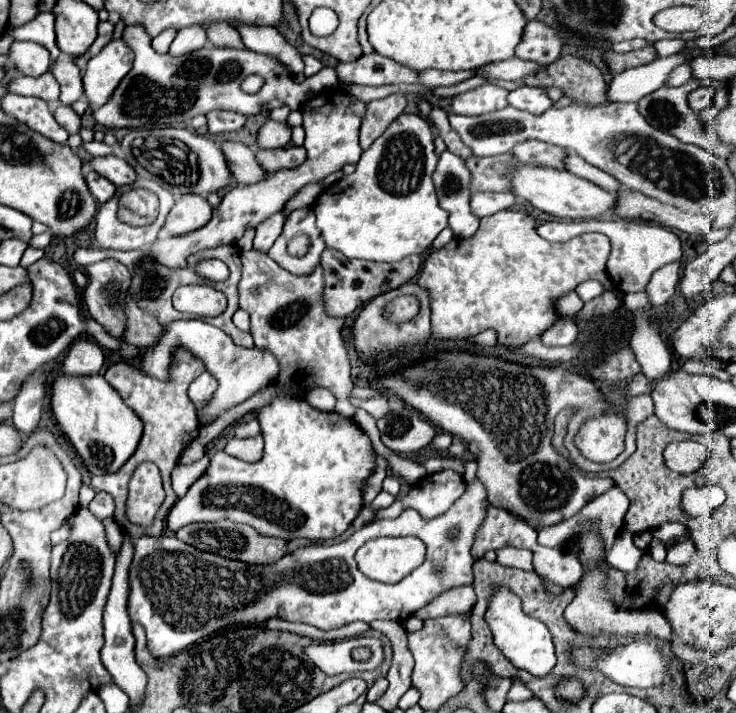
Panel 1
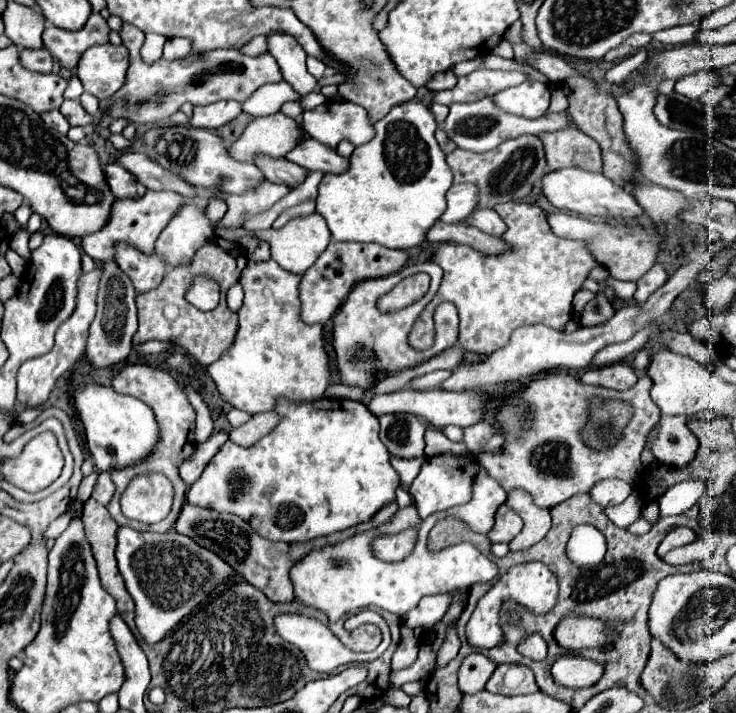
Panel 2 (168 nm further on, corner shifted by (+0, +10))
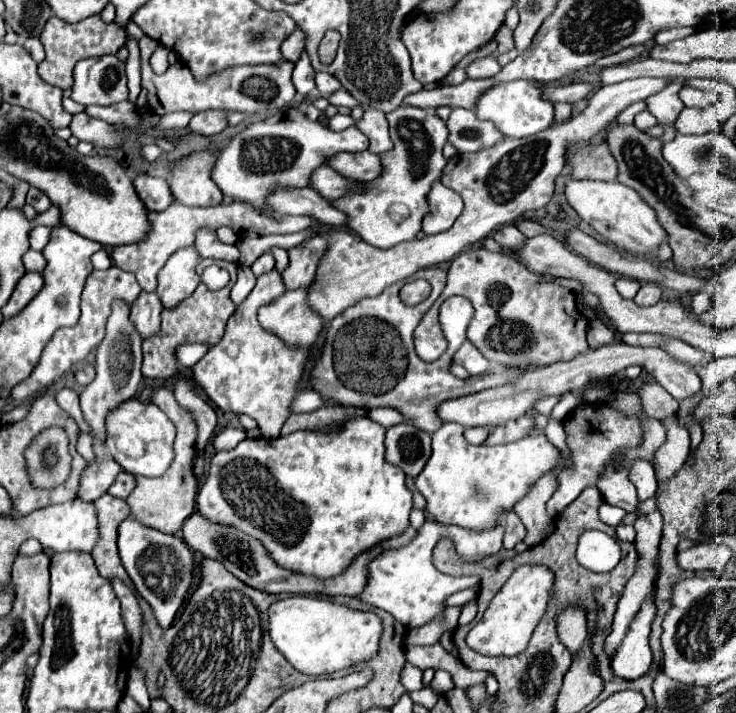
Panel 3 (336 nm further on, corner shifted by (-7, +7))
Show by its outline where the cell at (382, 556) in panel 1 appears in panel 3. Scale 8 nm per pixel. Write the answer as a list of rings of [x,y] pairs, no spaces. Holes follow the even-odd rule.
[[[443,423],[443,427],[433,433],[433,455],[427,461],[421,475],[415,479],[419,493],[427,501],[427,513],[445,525],[459,525],[469,531],[487,531],[495,529],[499,521],[513,511],[515,503],[521,501],[533,483],[547,475],[559,459],[559,451],[553,443],[547,441],[545,435],[525,437],[519,441],[503,443],[503,445],[469,445],[463,437],[463,427],[459,423]]]

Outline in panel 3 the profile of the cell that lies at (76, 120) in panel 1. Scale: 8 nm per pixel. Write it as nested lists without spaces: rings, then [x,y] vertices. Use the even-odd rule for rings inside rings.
[[[85,113],[73,115],[73,121],[71,121],[69,129],[73,131],[73,135],[79,141],[93,143],[95,147],[113,149],[113,147],[123,145],[123,135],[111,123],[105,123],[101,119],[93,119],[93,117],[85,115]]]

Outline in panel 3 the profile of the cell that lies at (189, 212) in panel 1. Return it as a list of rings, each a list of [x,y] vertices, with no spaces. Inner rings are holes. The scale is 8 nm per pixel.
[[[183,249],[171,255],[165,267],[159,271],[159,285],[157,295],[165,309],[175,309],[183,299],[187,299],[199,285],[199,277],[195,267],[199,263],[199,255],[195,249]]]

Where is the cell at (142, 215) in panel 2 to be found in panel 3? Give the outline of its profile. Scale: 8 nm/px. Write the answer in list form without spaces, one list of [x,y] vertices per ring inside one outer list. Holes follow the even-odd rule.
[[[173,203],[167,211],[163,213],[149,213],[149,219],[153,223],[153,229],[149,231],[147,239],[143,243],[133,243],[133,245],[123,245],[123,247],[113,247],[111,249],[111,259],[117,267],[123,271],[131,271],[137,275],[137,281],[143,291],[155,291],[157,289],[157,273],[165,265],[165,261],[183,247],[191,247],[195,241],[195,233],[203,227],[217,231],[219,227],[229,227],[233,229],[235,235],[239,237],[263,237],[263,235],[281,235],[281,233],[297,233],[305,231],[311,227],[309,217],[291,217],[285,215],[283,219],[271,219],[269,215],[263,215],[261,211],[255,211],[243,203],[229,203],[229,205],[219,205],[219,207],[183,207],[181,203]]]

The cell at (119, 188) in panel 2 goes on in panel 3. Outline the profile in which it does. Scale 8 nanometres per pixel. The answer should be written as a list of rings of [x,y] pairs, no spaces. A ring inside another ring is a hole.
[[[139,175],[135,181],[135,191],[149,211],[165,211],[173,203],[169,183],[163,177]]]

